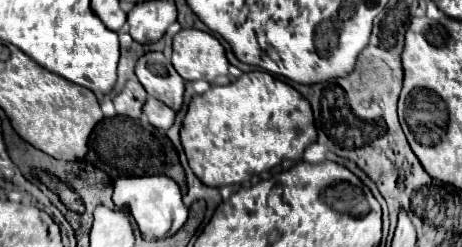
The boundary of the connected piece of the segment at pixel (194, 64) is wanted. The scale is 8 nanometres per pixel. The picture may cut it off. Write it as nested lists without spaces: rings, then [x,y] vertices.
[[[181,30],[175,34],[173,38],[173,56],[171,62],[175,66],[175,70],[187,80],[207,80],[207,82],[215,82],[219,76],[227,76],[229,74],[229,60],[225,56],[225,48],[219,44],[219,40],[203,30]]]

